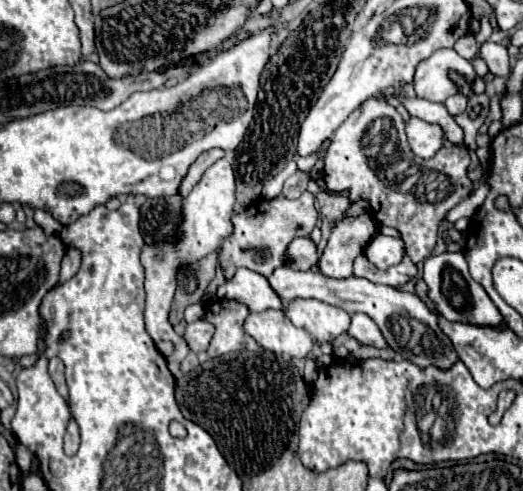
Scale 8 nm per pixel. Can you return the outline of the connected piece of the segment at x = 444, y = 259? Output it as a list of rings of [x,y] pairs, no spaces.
[[[444,251],[440,255],[430,255],[424,263],[422,277],[430,289],[430,299],[436,303],[438,311],[448,321],[460,321],[460,323],[472,323],[472,325],[504,325],[502,315],[486,295],[480,283],[476,283],[468,273],[468,263],[464,255]]]

